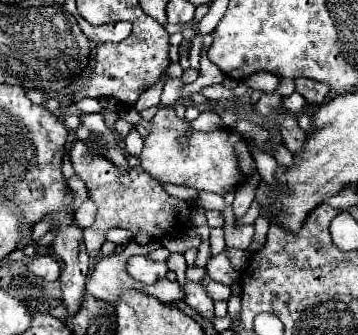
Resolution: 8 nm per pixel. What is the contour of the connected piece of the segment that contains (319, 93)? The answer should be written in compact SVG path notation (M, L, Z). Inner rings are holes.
M297 78L295 80L295 90L309 102L309 104L323 104L331 90L329 84L325 82L317 82L317 80L309 80L309 78Z

